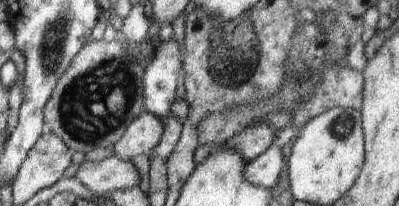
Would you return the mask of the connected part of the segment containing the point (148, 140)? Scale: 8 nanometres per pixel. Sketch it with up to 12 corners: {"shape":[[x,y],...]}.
{"shape":[[140,114],[122,139],[114,156],[130,161],[149,154],[164,135],[165,121]]}

